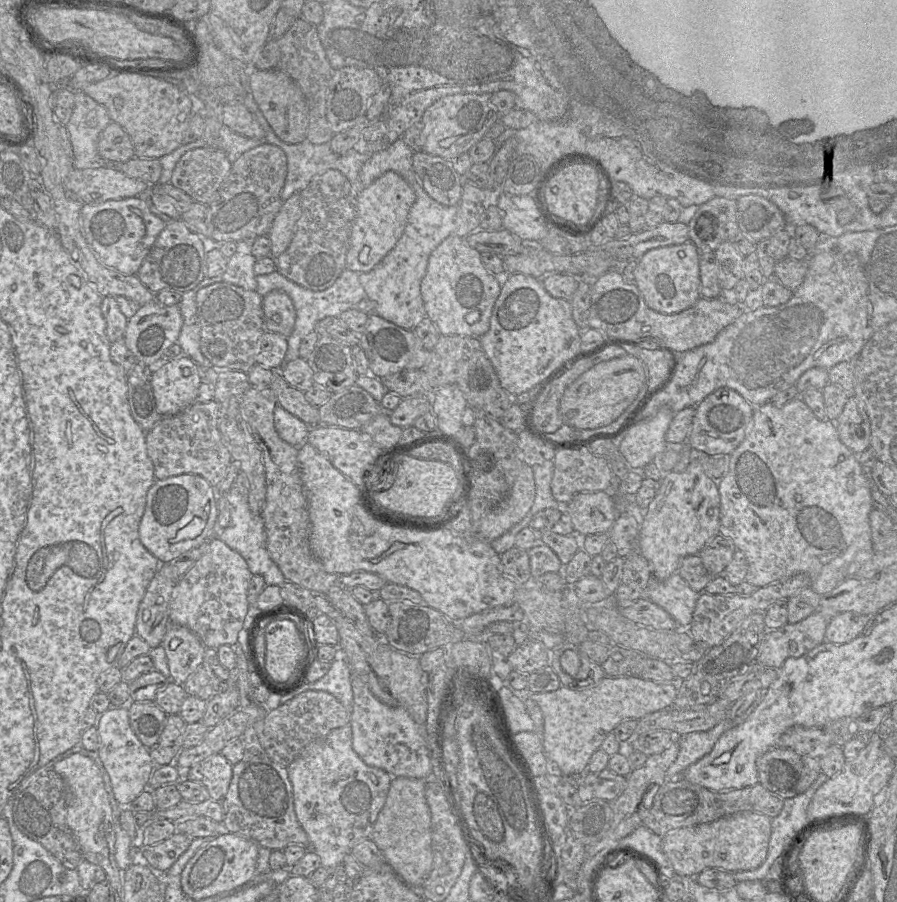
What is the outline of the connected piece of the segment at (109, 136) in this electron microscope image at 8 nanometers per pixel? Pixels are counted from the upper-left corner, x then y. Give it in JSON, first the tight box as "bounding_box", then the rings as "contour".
{"bounding_box":[97,122,135,164],"contour":[[[110,122],[100,133],[97,149],[102,158],[114,164],[123,164],[135,155],[131,138],[116,122]]]}

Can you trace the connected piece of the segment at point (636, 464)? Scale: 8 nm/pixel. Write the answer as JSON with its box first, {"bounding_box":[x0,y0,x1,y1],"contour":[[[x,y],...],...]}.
{"bounding_box":[618,408,674,469],"contour":[[[662,408],[659,412],[649,420],[640,420],[637,418],[621,436],[618,441],[618,450],[626,460],[631,469],[643,469],[647,464],[651,463],[655,456],[667,448],[665,440],[666,432],[673,419],[674,412],[669,408]]]}

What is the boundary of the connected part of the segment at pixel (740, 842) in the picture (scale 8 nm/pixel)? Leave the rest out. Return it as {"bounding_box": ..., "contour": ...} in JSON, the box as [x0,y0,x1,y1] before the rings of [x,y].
{"bounding_box":[662,811,771,877],"contour":[[[753,811],[738,812],[713,822],[675,829],[662,837],[662,848],[673,871],[679,876],[696,877],[708,868],[720,868],[730,873],[755,870],[764,863],[768,855],[771,820],[768,816]]]}

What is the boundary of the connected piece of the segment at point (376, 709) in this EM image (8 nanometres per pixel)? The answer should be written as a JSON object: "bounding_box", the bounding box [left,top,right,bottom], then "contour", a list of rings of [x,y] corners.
{"bounding_box":[350,671,432,779],"contour":[[[352,671],[353,707],[350,726],[352,747],[369,766],[380,768],[392,777],[431,779],[432,764],[427,748],[427,730],[418,725],[404,707],[390,707],[378,700],[366,682]]]}

